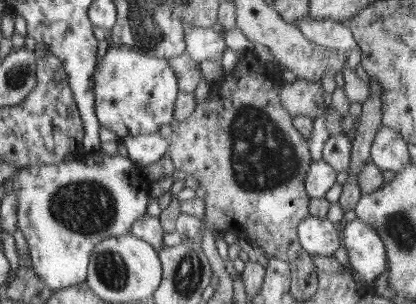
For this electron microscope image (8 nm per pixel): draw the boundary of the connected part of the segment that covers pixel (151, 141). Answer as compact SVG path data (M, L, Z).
M159 132L129 136L119 141L125 145L131 162L144 168L158 162L166 153L170 152L169 139L161 136Z

